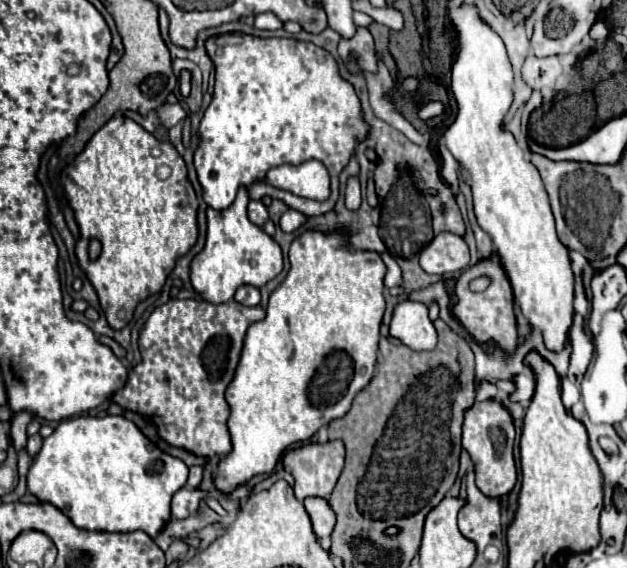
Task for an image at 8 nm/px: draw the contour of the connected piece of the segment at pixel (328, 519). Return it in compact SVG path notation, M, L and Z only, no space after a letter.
M305 497L303 505L305 505L305 509L313 521L313 531L317 535L319 543L327 549L329 537L331 537L331 531L335 525L335 513L333 513L329 501L323 497Z

